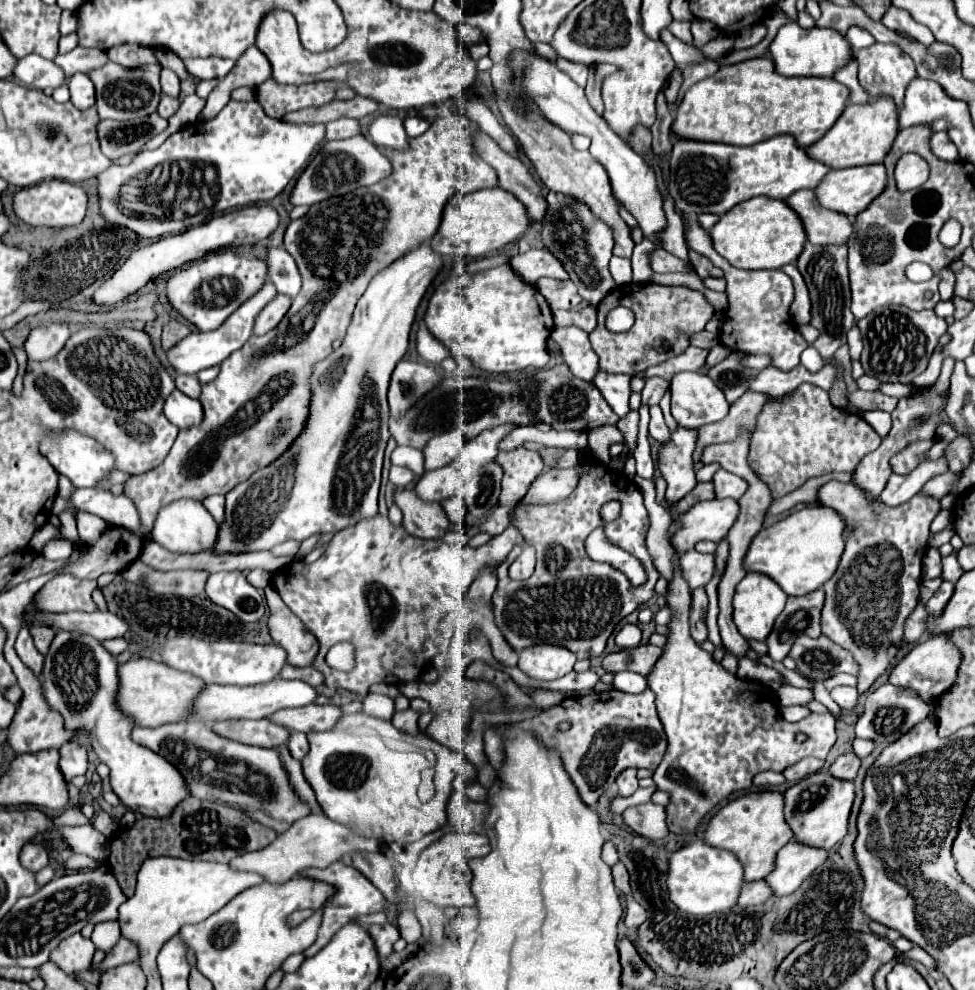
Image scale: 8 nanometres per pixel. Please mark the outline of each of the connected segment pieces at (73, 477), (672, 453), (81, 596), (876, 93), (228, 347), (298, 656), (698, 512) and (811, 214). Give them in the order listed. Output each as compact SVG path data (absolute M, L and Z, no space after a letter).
M67 430L57 438L45 438L39 446L39 452L53 464L53 468L59 474L65 474L73 482L73 486L91 486L91 488L99 486L101 482L107 480L109 472L115 468L113 454L103 444L75 430Z
M677 428L671 442L659 452L659 470L667 480L667 502L675 502L693 490L697 484L691 454L697 444L697 430Z
M61 574L47 582L33 598L33 604L45 612L95 612L97 606L91 592L97 588L97 580L77 580L75 576Z
M877 42L869 48L859 50L857 52L857 62L859 62L859 84L867 90L867 94L871 98L889 96L889 98L893 98L897 108L901 108L907 86L911 84L913 78L917 78L913 60L897 44L879 44Z
M265 282L261 286L261 290L257 294L253 294L249 300L245 300L217 330L211 330L211 332L191 332L177 346L173 346L173 348L167 350L167 362L169 362L169 366L173 370L177 370L179 374L197 374L197 372L201 372L205 368L221 364L229 354L233 354L235 350L239 350L249 340L249 336L253 332L255 316L261 312L261 308L269 300L273 300L275 294L277 294L277 290L273 288L273 284Z
M269 584L265 588L269 604L269 634L287 652L287 662L293 666L309 666L317 656L317 638L301 624L293 612L285 606L277 590Z
M709 500L695 504L689 512L675 518L681 528L671 536L671 544L677 552L687 552L701 540L719 542L727 536L737 514L739 504L735 500Z
M795 192L785 200L789 208L803 220L807 240L811 244L843 244L853 232L853 224L845 214L823 208L813 192Z

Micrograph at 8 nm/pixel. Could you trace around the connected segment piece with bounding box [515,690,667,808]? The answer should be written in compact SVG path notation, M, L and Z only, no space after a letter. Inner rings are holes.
M607 690L607 692L599 692L599 694L591 692L587 696L567 698L561 704L539 714L537 718L519 722L515 726L521 726L523 730L533 730L547 746L555 746L557 750L561 750L561 760L565 764L565 770L569 772L573 784L577 786L581 800L591 808L595 808L601 794L605 794L611 788L611 784L623 770L627 770L627 768L655 770L667 750L663 724L655 710L655 692L653 690L645 690L643 694L625 694L619 690ZM563 720L571 722L571 728L567 732L559 730L559 722L563 722Z

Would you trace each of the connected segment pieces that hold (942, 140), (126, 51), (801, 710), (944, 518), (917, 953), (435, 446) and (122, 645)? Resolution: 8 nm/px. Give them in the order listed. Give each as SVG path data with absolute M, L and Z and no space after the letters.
M933 132L931 138L929 138L929 146L931 146L931 152L933 152L939 160L955 162L955 160L959 158L957 146L949 140L949 136L947 136L945 132Z
M123 44L123 46L115 46L111 50L107 50L109 60L127 66L127 68L137 68L137 66L145 66L145 64L159 64L155 50L147 48L147 46L139 46L139 44Z
M791 706L791 708L781 708L781 716L787 722L797 722L801 718L805 718L809 714L809 710L805 706Z
M941 510L939 514L937 514L937 518L933 520L933 524L931 524L931 534L935 534L935 532L941 532L947 524L951 524L953 522L953 512L951 510Z
M915 946L915 948L911 948L909 950L911 952L911 958L907 958L907 960L917 960L917 962L921 962L923 966L927 966L929 970L935 970L937 968L937 964L935 964L935 960L923 950L923 948L919 948L919 946Z
M455 428L449 432L439 434L439 438L431 438L425 448L423 448L423 456L425 456L425 470L435 470L441 468L445 464L449 464L451 460L457 458L457 454L461 452L461 448L465 446L465 434Z
M117 638L117 640L103 640L101 642L113 656L117 656L117 654L121 654L123 650L127 650L127 640L125 638Z

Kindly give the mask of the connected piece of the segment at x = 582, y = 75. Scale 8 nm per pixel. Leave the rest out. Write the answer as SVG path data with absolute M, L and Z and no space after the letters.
M557 58L555 64L557 64L559 70L567 72L567 74L571 76L573 82L577 82L577 84L585 84L585 82L587 82L587 72L589 72L587 66L583 66L583 64L575 64L575 62L569 62L569 60L565 60L565 58Z

